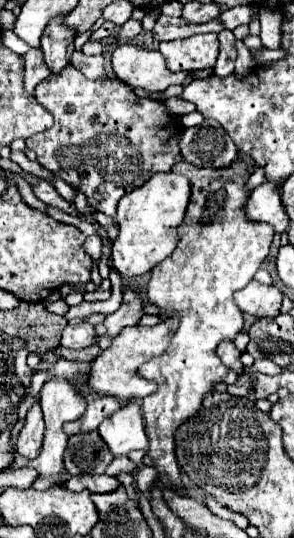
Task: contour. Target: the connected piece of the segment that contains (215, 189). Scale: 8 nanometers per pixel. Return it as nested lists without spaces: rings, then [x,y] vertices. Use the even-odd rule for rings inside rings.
[[[239,160],[223,170],[179,162],[173,166],[173,172],[191,180],[193,194],[185,220],[177,230],[179,242],[175,252],[151,270],[147,298],[161,310],[159,318],[177,316],[179,328],[169,348],[161,356],[145,362],[137,374],[159,384],[157,392],[141,402],[145,432],[149,436],[147,456],[159,474],[157,482],[171,486],[171,490],[181,496],[185,486],[175,456],[175,432],[185,420],[197,414],[203,398],[213,392],[213,384],[223,382],[229,374],[229,368],[219,360],[215,348],[219,342],[235,340],[243,330],[245,320],[233,302],[233,294],[253,280],[269,254],[275,232],[267,224],[243,218],[243,206],[249,198],[245,182],[251,170]]]

